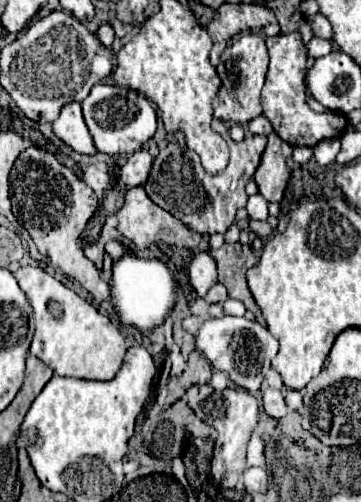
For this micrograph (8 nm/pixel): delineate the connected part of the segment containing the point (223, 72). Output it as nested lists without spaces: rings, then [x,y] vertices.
[[[242,34],[240,38],[232,40],[222,52],[220,64],[216,66],[216,72],[222,84],[214,98],[214,116],[220,120],[236,122],[236,124],[248,124],[250,120],[258,118],[262,114],[260,92],[264,86],[266,70],[268,70],[268,52],[266,52],[266,44],[262,36]]]

